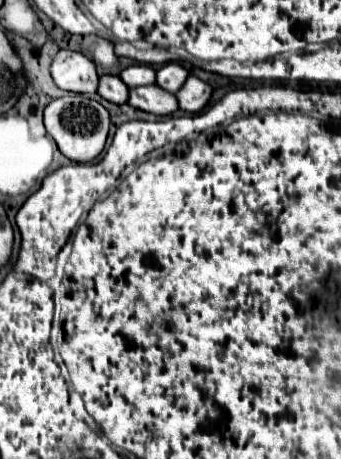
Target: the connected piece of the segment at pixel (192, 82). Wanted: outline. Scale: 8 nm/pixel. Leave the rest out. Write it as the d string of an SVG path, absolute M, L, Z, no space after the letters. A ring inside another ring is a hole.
M191 75L183 83L181 91L175 93L175 97L179 101L179 109L183 109L187 113L199 113L207 105L211 93L213 93L211 85L207 85L205 81L201 81L201 79L197 79L197 77Z

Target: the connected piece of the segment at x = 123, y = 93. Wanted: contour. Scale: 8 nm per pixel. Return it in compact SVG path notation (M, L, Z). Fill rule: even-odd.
M103 75L101 79L99 79L99 89L97 89L97 93L103 97L103 99L107 99L107 101L111 101L111 103L117 103L117 105L121 105L121 103L127 103L127 87L125 87L125 83L121 83L121 79L117 77L117 75Z

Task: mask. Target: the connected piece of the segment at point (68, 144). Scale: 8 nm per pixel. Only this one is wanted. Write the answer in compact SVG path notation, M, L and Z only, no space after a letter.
M69 93L45 107L45 129L55 139L59 151L65 157L77 163L87 163L93 161L105 147L109 133L109 113L99 101L93 101L85 95Z

